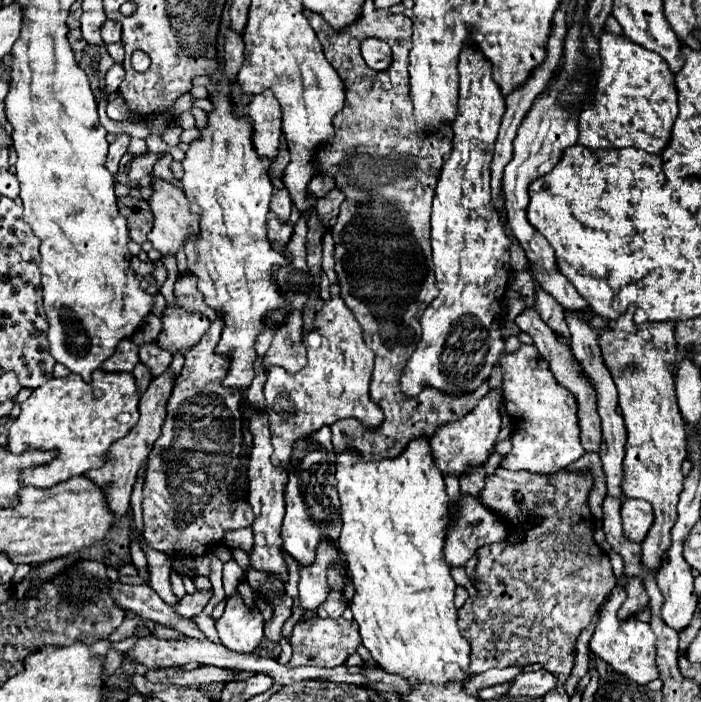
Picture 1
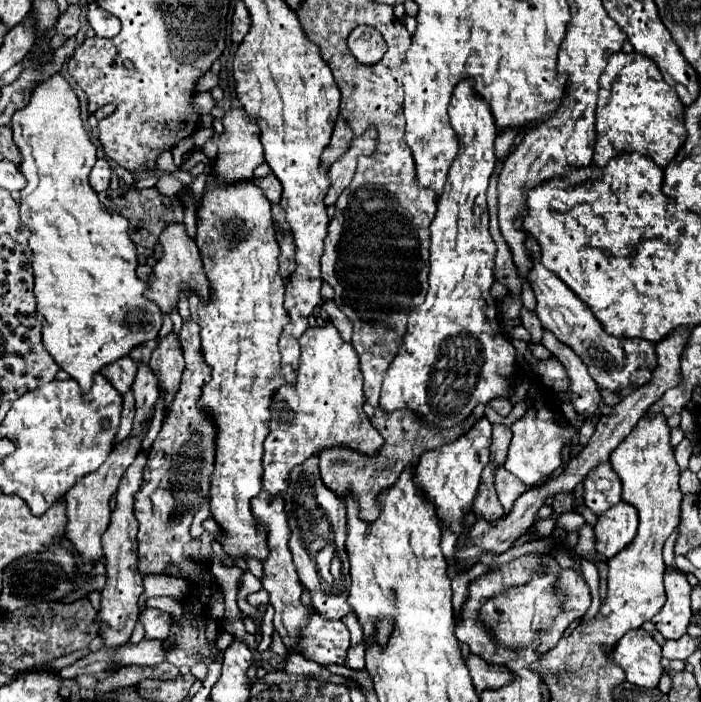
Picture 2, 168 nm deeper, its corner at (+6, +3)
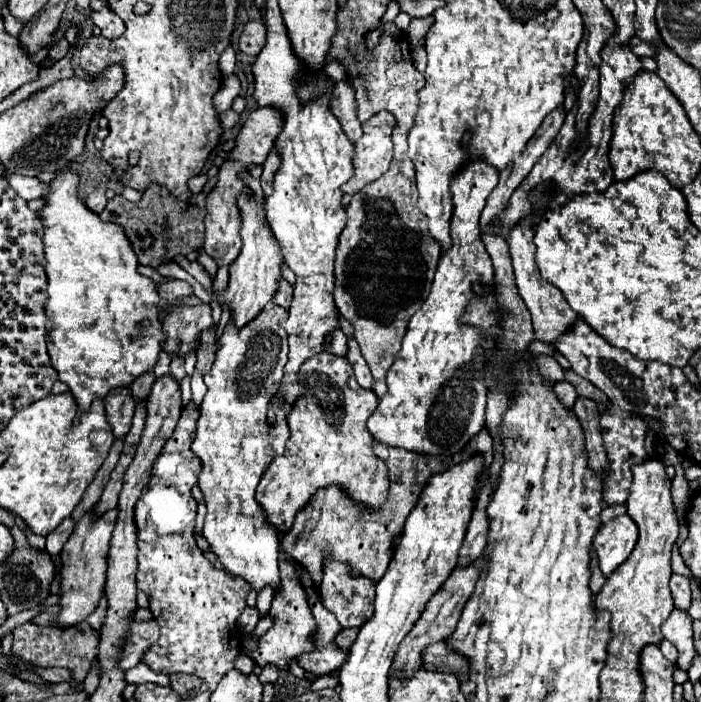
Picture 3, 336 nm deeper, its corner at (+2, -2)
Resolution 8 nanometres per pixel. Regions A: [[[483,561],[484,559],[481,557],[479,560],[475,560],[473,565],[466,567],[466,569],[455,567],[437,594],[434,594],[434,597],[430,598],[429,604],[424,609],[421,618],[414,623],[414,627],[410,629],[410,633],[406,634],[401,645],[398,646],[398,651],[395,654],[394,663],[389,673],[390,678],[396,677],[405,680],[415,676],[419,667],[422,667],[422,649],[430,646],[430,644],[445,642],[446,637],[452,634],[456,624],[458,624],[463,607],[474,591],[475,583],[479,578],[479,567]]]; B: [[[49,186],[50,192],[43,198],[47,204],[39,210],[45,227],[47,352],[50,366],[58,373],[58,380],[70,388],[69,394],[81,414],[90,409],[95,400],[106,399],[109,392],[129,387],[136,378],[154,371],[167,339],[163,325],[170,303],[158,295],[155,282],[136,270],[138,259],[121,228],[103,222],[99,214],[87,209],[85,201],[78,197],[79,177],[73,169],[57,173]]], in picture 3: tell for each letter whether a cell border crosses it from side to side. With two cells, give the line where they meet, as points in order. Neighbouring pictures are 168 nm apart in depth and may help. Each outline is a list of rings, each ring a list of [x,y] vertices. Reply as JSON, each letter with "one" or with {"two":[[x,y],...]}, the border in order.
{"A":"one","B":"one"}

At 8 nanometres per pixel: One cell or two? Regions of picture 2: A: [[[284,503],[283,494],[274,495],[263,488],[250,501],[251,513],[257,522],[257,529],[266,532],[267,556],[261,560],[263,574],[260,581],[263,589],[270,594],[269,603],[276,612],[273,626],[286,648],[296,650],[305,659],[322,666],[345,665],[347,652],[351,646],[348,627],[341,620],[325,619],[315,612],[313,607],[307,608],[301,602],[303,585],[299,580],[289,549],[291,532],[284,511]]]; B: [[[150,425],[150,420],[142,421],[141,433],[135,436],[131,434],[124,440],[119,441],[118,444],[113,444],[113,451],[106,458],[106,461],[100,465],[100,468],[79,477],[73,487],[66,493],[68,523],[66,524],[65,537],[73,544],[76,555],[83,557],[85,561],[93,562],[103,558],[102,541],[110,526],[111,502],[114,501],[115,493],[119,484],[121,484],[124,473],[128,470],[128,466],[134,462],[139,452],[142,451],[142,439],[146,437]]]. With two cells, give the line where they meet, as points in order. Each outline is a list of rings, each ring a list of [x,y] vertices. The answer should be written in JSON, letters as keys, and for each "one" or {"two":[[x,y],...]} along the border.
{"A":{"two":[[314,612],[306,616],[306,620],[298,630],[296,645],[299,651]]},"B":"one"}

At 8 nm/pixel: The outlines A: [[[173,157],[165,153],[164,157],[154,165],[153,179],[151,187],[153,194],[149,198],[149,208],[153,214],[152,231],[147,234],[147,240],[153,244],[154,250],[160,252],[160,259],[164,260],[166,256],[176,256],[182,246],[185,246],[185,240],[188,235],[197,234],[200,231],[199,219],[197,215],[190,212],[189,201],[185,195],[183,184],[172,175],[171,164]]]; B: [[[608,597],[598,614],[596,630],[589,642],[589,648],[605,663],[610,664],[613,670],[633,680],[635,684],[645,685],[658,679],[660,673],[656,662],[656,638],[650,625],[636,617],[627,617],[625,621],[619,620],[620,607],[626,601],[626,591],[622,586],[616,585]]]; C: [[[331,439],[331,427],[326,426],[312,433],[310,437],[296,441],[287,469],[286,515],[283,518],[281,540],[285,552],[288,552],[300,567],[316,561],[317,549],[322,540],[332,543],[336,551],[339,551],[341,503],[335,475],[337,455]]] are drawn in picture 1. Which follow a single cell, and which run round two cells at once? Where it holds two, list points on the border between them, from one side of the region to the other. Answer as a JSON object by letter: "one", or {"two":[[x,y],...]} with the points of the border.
{"A":{"two":[[153,177],[159,176],[184,191]]},"B":"one","C":"one"}

